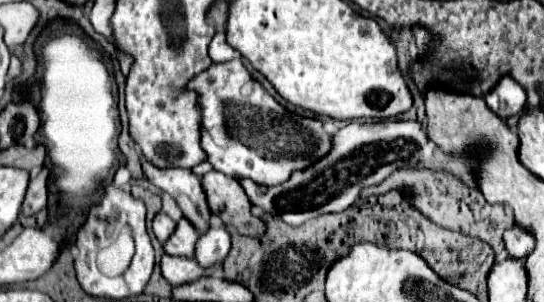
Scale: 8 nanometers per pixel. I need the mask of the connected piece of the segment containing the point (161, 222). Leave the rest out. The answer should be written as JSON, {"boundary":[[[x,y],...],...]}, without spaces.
{"boundary":[[[158,212],[154,218],[152,218],[152,234],[160,240],[160,242],[166,242],[170,238],[170,234],[174,232],[176,228],[176,222],[166,216],[164,212]]]}

